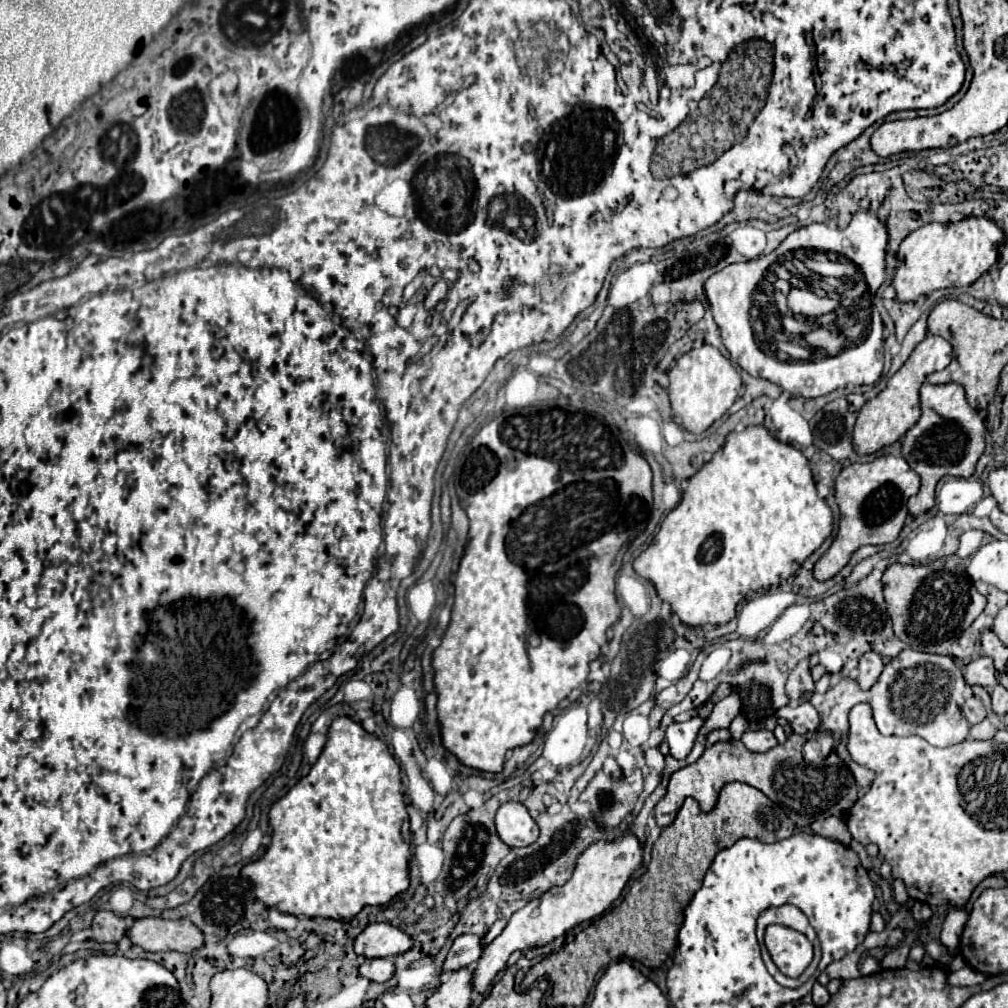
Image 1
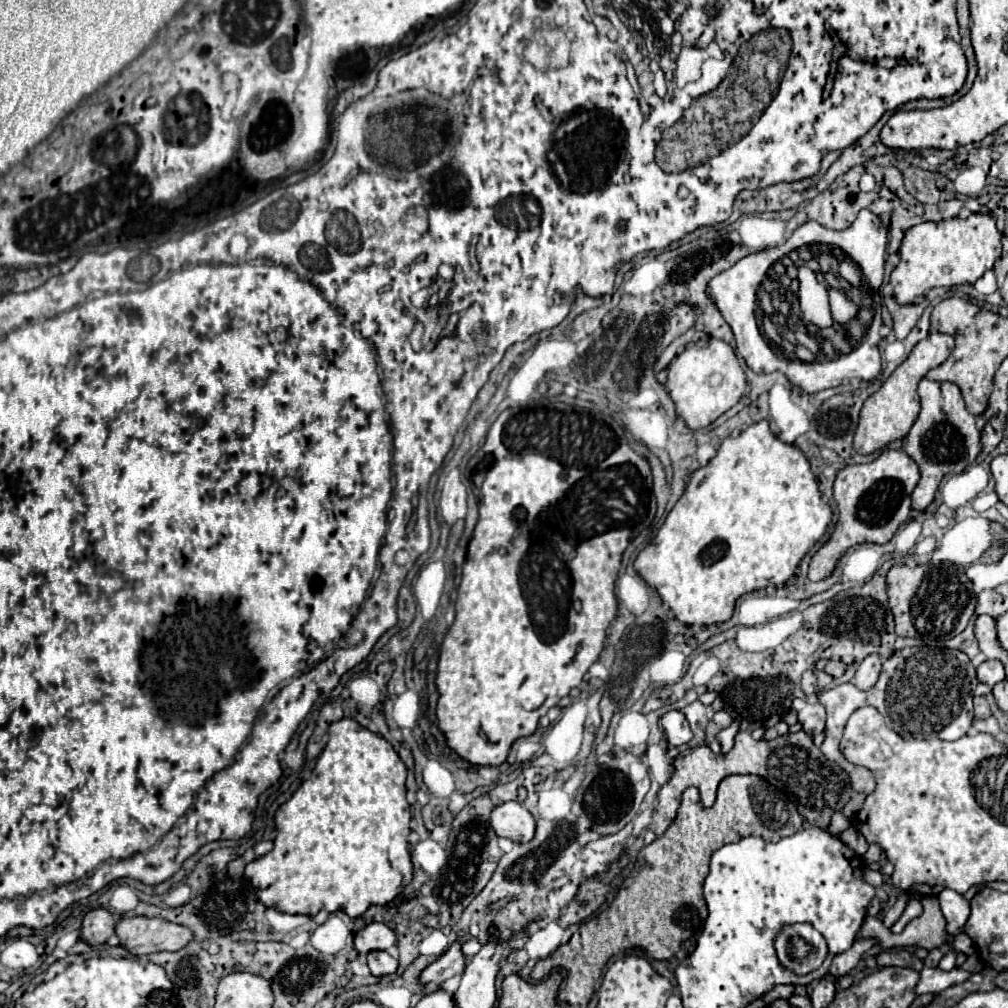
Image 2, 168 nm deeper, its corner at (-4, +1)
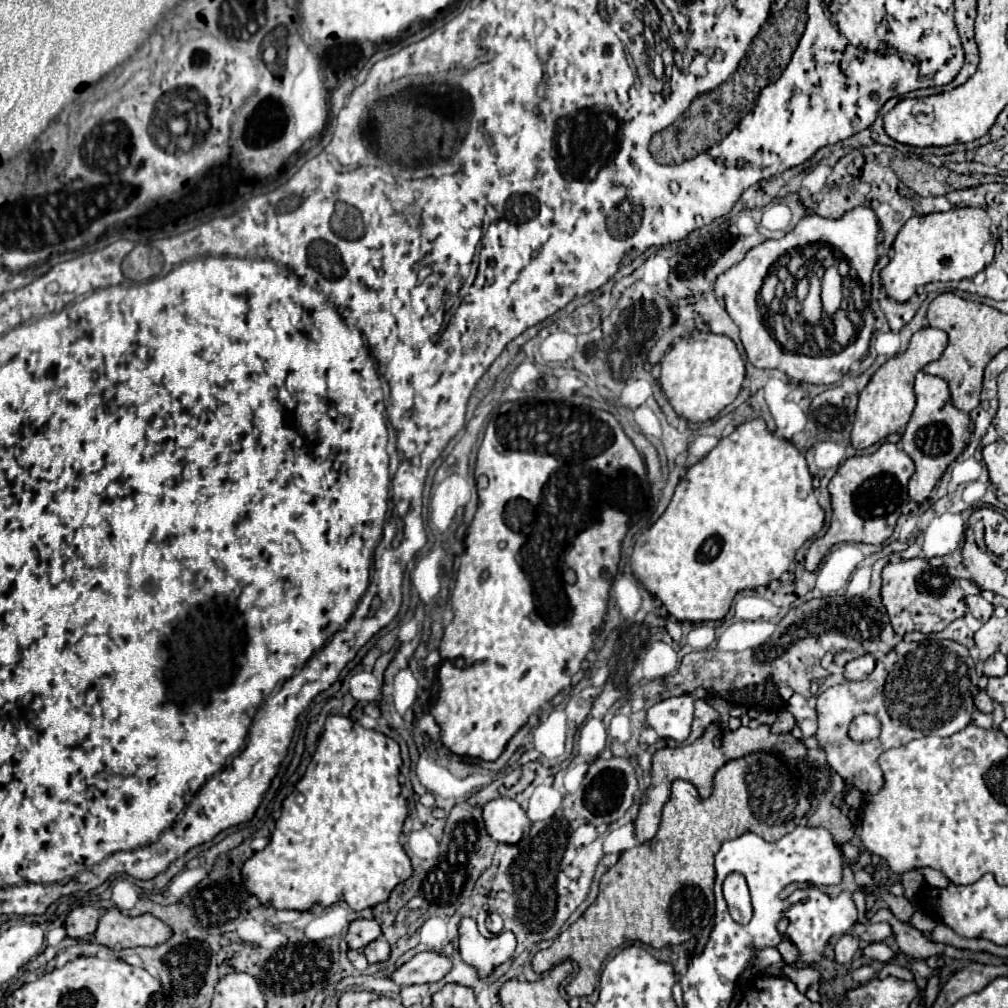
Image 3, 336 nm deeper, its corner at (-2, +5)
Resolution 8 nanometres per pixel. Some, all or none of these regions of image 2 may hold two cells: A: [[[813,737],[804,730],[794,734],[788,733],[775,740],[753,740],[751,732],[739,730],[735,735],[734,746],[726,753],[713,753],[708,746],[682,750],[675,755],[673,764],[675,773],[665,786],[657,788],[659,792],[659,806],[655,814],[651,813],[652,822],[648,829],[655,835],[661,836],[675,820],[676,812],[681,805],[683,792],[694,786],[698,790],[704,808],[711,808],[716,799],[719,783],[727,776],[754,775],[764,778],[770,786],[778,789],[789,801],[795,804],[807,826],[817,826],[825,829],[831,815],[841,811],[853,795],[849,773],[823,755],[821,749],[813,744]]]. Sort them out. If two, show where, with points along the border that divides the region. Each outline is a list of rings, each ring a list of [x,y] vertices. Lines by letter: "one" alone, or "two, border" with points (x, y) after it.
A: one

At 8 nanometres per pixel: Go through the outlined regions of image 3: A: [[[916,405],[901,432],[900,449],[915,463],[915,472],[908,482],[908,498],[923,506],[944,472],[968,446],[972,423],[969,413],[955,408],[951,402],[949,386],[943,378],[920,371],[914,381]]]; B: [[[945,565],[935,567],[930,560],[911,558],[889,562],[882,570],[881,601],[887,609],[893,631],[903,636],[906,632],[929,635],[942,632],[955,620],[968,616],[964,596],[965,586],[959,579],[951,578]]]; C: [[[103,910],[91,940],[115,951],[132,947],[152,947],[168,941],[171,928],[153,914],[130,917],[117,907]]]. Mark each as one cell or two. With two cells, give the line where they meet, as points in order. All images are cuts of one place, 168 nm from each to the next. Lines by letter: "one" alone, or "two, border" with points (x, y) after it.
A: one
B: one
C: one

